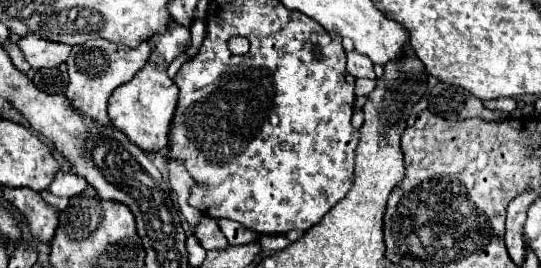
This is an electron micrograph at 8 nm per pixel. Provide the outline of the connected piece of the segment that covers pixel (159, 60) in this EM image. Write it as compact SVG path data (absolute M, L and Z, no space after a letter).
M175 20L167 24L167 34L155 34L151 40L151 56L143 70L135 74L135 78L123 86L119 86L109 98L109 120L111 124L121 130L135 146L143 152L153 154L163 150L169 144L169 130L177 106L177 86L173 80L167 78L169 64L187 50L191 44L191 32L187 26L179 26Z

